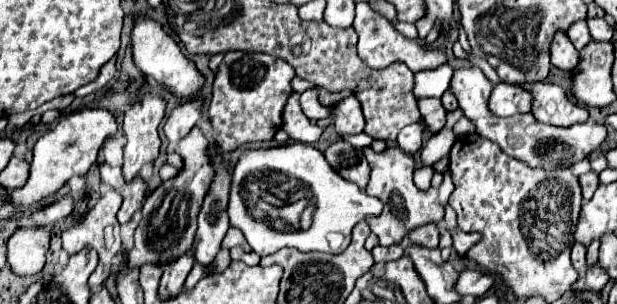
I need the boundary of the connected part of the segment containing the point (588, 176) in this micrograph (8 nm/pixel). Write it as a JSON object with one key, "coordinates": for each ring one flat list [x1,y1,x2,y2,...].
{"coordinates":[[589,171,589,173,585,173,585,175,579,175,579,185,581,185,581,189,583,189,583,199,593,197,593,193,595,193,595,189,597,189,597,185,599,185,597,173]]}

